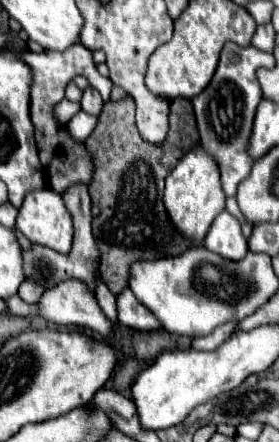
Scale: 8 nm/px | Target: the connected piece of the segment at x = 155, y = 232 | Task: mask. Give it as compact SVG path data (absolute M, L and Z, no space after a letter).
M130 94L124 100L106 102L98 126L86 140L88 150L96 158L96 172L88 192L92 204L100 208L92 230L102 254L100 276L112 294L120 294L124 288L128 288L130 266L134 262L178 256L190 248L196 248L194 242L178 234L162 202L164 178L168 176L168 170L174 168L176 162L200 142L192 104L184 98L176 98L172 102L168 118L170 130L166 142L158 146L142 140L134 122L134 110L136 106Z

